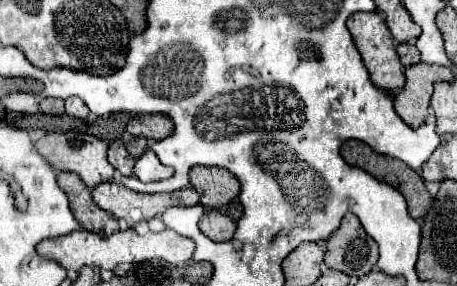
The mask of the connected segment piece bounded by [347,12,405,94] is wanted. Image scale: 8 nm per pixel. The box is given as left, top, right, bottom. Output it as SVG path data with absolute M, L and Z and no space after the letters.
M357 12L347 20L347 28L353 36L353 42L359 50L359 54L361 54L361 58L363 58L363 64L369 70L371 82L381 90L397 94L405 86L405 74L401 72L401 62L399 62L399 56L395 52L391 32L389 32L385 20L381 18L381 14L377 14L377 12Z

